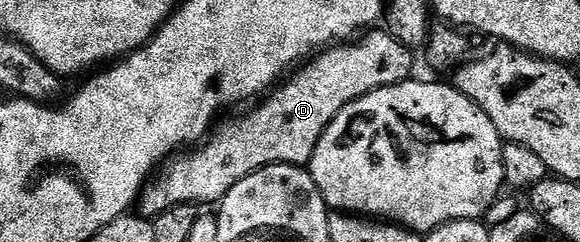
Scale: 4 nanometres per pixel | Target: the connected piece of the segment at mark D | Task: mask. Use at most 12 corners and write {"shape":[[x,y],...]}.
{"shape":[[370,31],[323,49],[239,121],[171,156],[137,212],[213,206],[265,165],[309,166],[349,101],[411,80]]}

